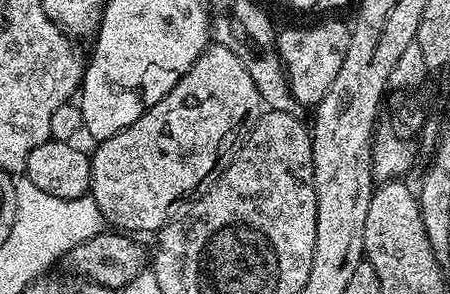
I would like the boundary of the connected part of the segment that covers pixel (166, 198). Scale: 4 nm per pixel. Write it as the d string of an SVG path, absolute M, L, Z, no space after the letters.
M217 44L207 45L187 74L159 98L162 99L155 106L154 103L147 105L140 120L116 132L116 136L97 143L90 154L90 194L107 223L122 232L161 230L172 217L170 209L215 173L214 165L218 162L222 141L260 106L249 65L231 47Z

